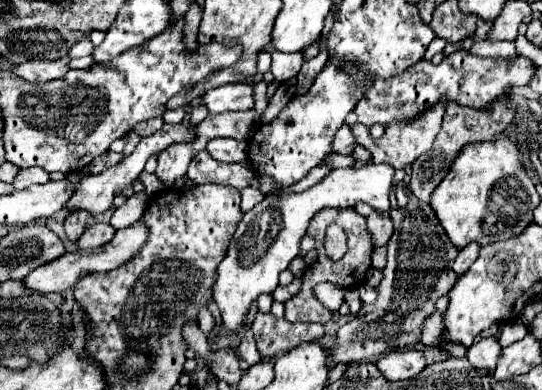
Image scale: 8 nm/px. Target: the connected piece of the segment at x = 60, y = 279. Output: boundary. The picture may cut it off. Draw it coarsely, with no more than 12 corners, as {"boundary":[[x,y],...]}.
{"boundary":[[143,220],[101,248],[67,252],[33,270],[27,288],[49,294],[123,266],[149,240]]}

